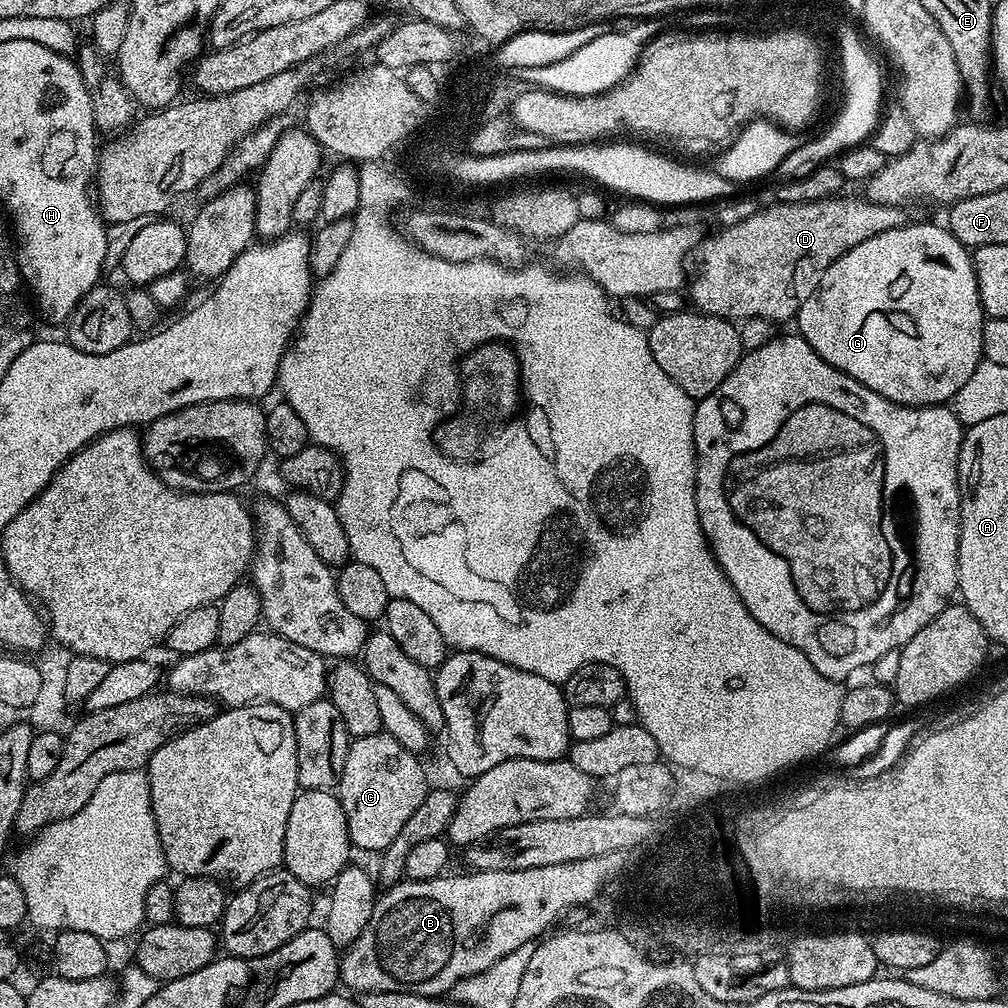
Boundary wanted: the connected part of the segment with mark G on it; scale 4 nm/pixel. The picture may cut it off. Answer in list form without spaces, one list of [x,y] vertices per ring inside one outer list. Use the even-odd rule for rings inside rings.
[[[909,222],[886,230],[882,234],[874,234],[874,238],[866,238],[866,242],[858,242],[854,250],[842,254],[842,258],[835,260],[825,270],[815,293],[804,300],[798,313],[798,321],[800,320],[798,332],[806,342],[810,342],[810,346],[826,363],[842,370],[850,378],[862,382],[862,386],[882,394],[884,398],[895,404],[909,404],[912,408],[922,408],[925,404],[947,405],[955,401],[958,390],[966,386],[970,374],[974,374],[976,367],[982,363],[984,354],[982,334],[985,319],[986,313],[984,303],[980,300],[973,253],[965,248],[964,244],[952,232],[949,232],[943,223],[915,224],[915,222]]]

